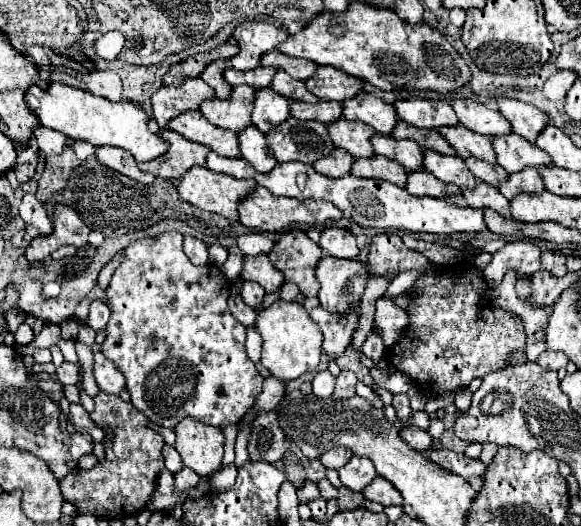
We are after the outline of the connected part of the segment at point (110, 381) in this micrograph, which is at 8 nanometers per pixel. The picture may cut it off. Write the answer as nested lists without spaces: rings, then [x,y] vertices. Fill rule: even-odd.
[[[94,353],[94,379],[100,391],[120,393],[124,389],[124,375],[100,353]]]

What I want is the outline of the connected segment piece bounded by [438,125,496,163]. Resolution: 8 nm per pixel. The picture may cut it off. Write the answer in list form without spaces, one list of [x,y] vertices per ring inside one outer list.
[[[442,127],[438,131],[450,145],[452,149],[462,157],[478,157],[486,163],[496,163],[496,155],[494,155],[494,149],[492,149],[492,137],[486,137],[486,135],[480,135],[480,133],[474,133],[466,127]]]

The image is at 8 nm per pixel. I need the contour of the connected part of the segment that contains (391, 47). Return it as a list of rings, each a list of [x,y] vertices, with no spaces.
[[[352,1],[342,13],[316,15],[300,33],[290,35],[276,49],[290,57],[332,65],[384,91],[404,87],[448,93],[458,91],[470,79],[470,69],[438,29],[426,23],[410,25],[400,21],[392,9],[378,9],[360,1]]]

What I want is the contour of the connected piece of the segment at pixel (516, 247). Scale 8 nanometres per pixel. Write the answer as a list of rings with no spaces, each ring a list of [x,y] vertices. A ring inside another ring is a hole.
[[[512,241],[498,253],[494,253],[491,262],[483,270],[483,277],[489,288],[498,286],[508,269],[514,269],[524,275],[540,271],[540,247],[534,243]]]

